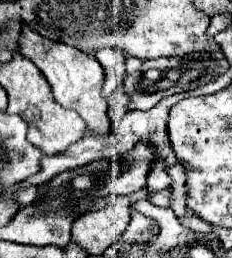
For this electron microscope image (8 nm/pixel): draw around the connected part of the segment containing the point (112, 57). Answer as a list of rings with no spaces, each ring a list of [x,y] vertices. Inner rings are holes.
[[[104,48],[96,54],[96,60],[102,64],[104,72],[106,72],[106,82],[104,82],[104,94],[110,96],[116,86],[124,80],[124,62],[126,62],[126,54],[120,48]]]

